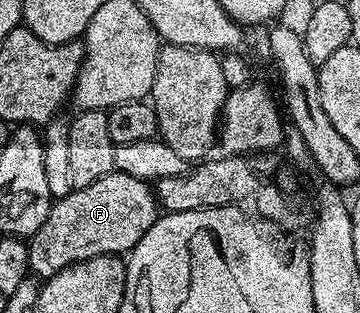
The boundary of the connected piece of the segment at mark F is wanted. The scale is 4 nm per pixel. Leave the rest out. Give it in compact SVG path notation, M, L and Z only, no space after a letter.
M113 172L86 184L81 190L71 190L65 198L55 199L38 232L28 243L29 271L39 279L53 278L75 262L90 260L103 254L127 255L156 223L158 203L156 191L149 183L129 174Z

